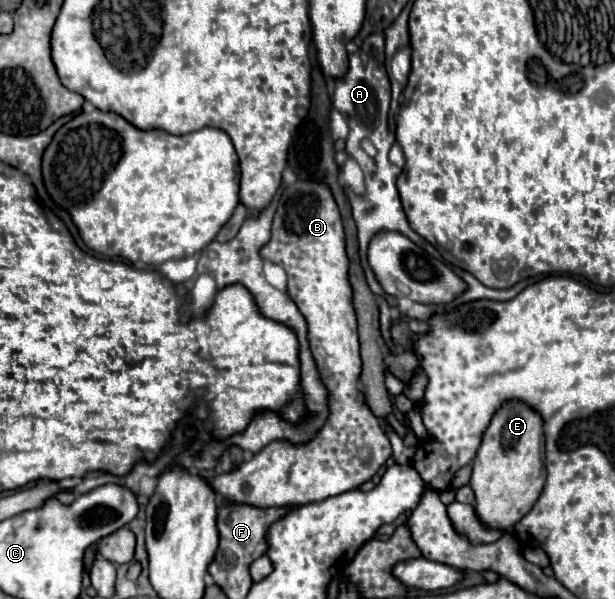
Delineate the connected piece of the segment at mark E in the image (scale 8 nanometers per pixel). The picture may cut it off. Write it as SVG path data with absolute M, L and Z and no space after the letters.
M506 401L484 431L472 469L470 487L476 493L474 507L480 521L488 527L512 529L532 509L546 481L542 417L522 401Z

